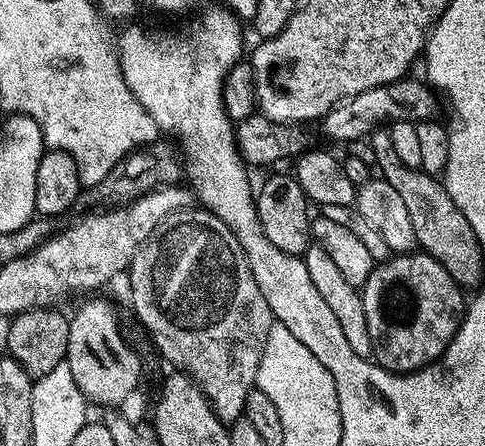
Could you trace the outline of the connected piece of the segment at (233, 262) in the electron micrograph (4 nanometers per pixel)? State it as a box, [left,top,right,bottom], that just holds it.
[127,208,275,424]

